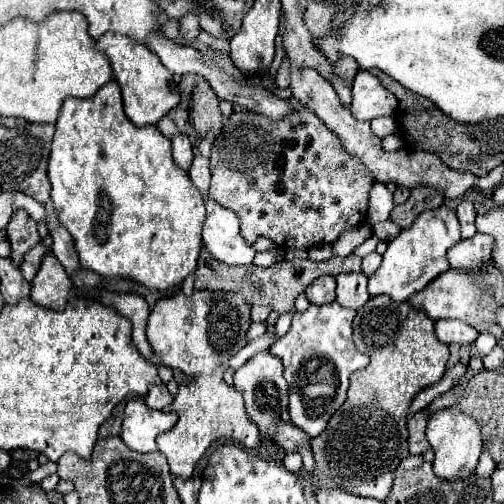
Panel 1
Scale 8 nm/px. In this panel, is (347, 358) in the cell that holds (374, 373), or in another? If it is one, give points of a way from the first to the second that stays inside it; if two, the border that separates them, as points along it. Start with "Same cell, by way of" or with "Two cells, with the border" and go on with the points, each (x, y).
Two cells, with the border (344, 402), (353, 372), (365, 369), (370, 362), (368, 355), (359, 352), (355, 346), (353, 340), (354, 320)

